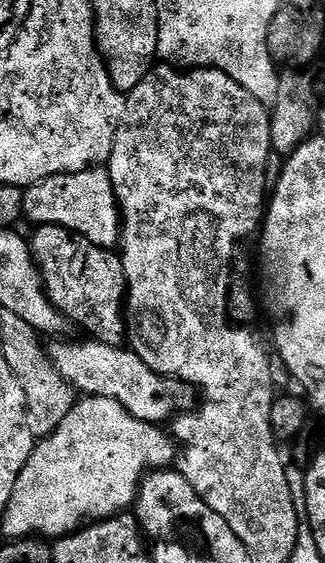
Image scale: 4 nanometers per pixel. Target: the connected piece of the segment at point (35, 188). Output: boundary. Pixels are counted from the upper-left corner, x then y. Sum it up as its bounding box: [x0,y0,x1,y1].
[22,166,121,250]

